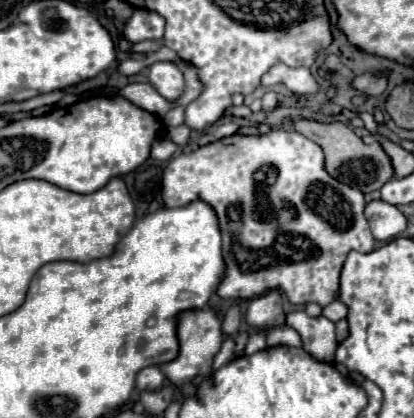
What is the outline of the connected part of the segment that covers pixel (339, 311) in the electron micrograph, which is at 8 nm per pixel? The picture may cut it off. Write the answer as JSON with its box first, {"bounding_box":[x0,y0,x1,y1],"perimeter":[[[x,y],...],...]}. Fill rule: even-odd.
{"bounding_box":[322,301,348,323],"perimeter":[[[333,301],[322,309],[322,315],[334,323],[346,318],[348,313],[347,306],[340,301]]]}

